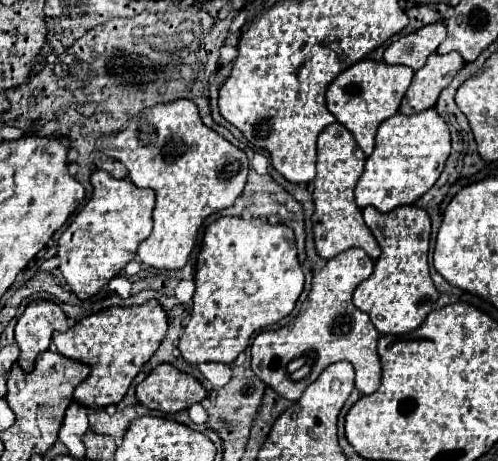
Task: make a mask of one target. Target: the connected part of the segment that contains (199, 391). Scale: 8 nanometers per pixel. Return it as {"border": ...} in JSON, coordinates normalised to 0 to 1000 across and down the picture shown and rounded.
{"border":[[[343,790],[315,794],[283,833],[275,833],[275,868],[295,885],[331,898],[376,889],[412,859],[416,846],[396,820],[359,807]]]}

